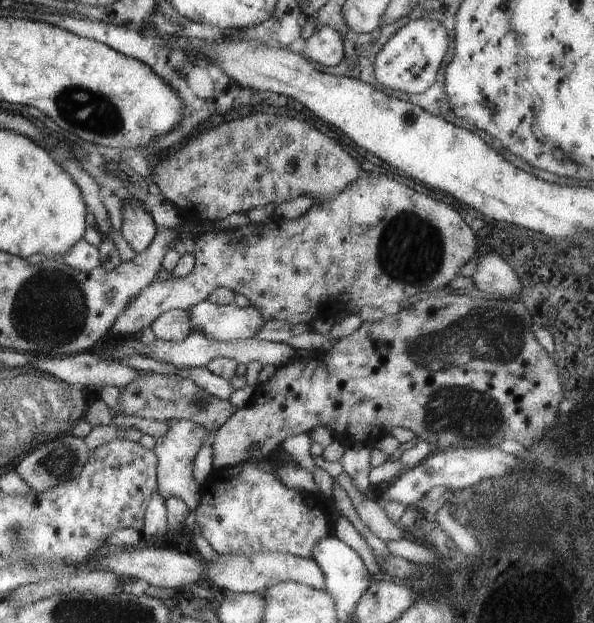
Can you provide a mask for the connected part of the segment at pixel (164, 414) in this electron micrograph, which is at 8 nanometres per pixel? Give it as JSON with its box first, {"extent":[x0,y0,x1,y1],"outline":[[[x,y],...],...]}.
{"extent":[110,371,236,436],"outline":[[[153,371],[143,372],[141,377],[133,379],[125,387],[119,389],[116,409],[110,409],[113,416],[133,416],[135,418],[190,420],[201,425],[208,436],[213,436],[215,431],[233,415],[236,409],[231,407],[229,400],[217,399],[203,391],[201,384],[195,385],[191,379],[181,379],[175,373],[161,375]]]}

